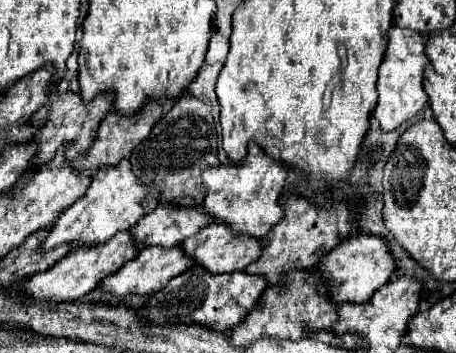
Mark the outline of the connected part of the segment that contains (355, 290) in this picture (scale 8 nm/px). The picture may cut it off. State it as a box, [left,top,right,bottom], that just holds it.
[316,234,396,304]

